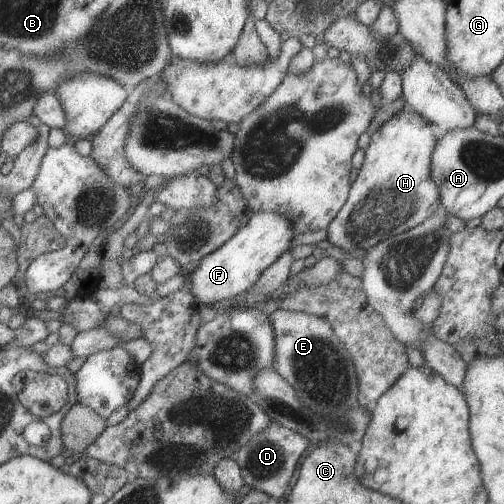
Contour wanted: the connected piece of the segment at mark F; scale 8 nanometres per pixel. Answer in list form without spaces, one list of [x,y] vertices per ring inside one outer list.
[[[269,211],[253,213],[230,239],[198,260],[197,266],[188,276],[193,298],[202,307],[215,307],[216,302],[229,300],[239,293],[249,291],[265,268],[285,249],[289,249],[289,239],[294,235],[292,225],[280,214]]]

